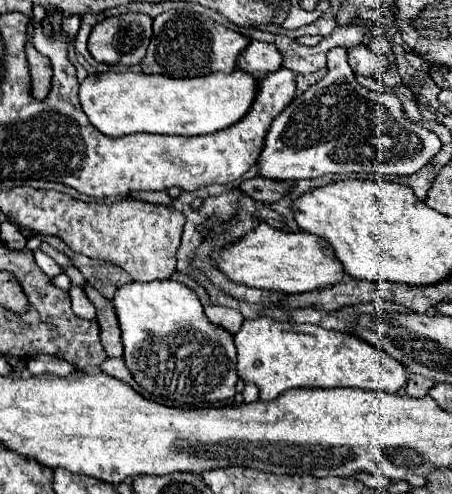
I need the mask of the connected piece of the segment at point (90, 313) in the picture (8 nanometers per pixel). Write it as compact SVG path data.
M73 286L69 290L71 294L71 304L73 304L73 312L79 316L79 318L85 318L85 320L95 320L95 306L89 302L89 298L85 296L85 292L77 286Z

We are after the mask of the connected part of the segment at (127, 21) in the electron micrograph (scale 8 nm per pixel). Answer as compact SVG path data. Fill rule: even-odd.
M127 12L121 16L111 16L105 18L103 22L95 24L91 34L89 34L89 42L87 48L91 52L91 56L97 62L105 62L105 64L139 64L145 56L145 50L149 46L151 40L151 18L147 14L141 12Z

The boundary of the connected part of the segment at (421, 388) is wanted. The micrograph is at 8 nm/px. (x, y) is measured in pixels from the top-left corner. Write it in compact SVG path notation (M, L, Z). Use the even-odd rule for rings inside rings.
M409 374L407 384L405 384L405 394L421 398L431 390L431 386L433 386L433 380L427 380L427 378L417 376L417 374Z

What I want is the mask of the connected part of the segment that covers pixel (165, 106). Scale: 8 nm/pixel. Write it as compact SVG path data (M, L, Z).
M235 70L231 74L211 74L201 78L167 78L161 74L133 74L133 72L101 72L91 74L83 80L79 88L79 100L83 112L87 114L89 122L109 138L119 138L127 134L179 134L179 136L197 136L197 134L213 134L223 130L249 110L255 98L255 78L247 72Z

